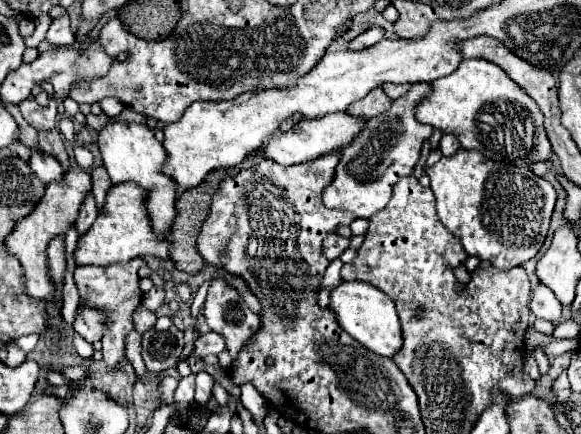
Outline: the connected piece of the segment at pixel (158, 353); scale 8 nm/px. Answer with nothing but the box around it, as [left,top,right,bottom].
[142,316,184,372]

